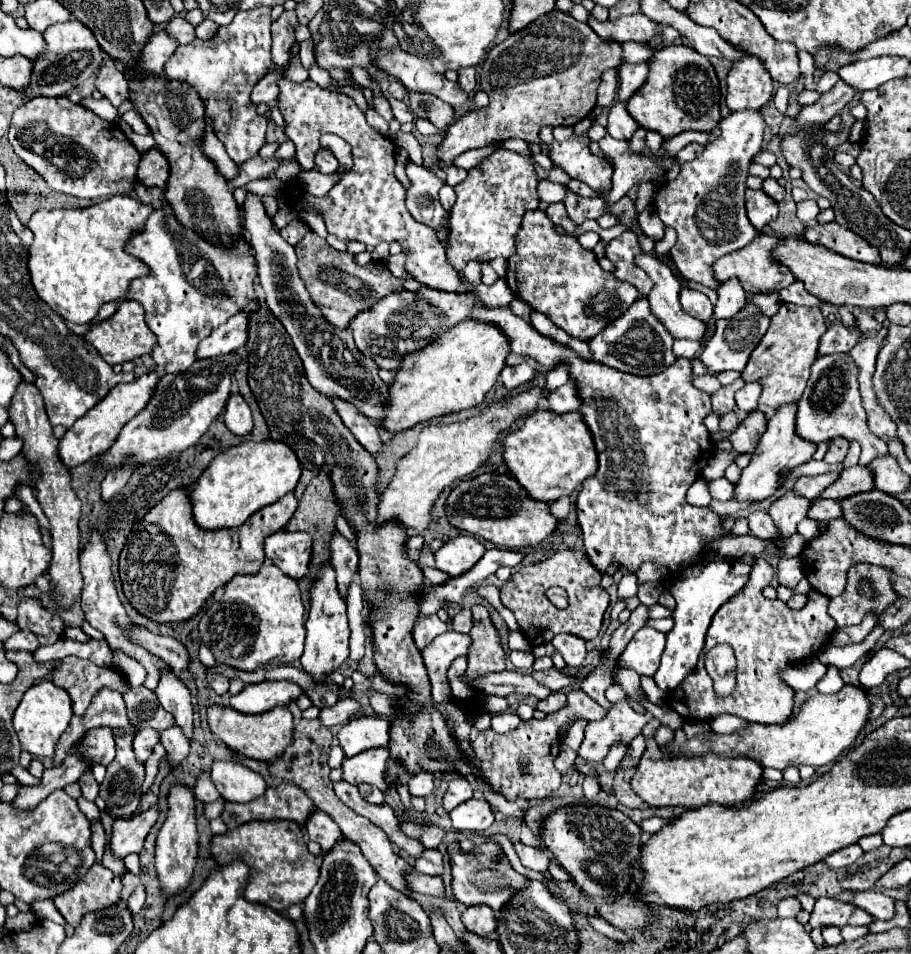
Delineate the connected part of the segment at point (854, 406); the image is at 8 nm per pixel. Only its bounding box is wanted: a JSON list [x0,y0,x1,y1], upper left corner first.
[796,352,888,466]

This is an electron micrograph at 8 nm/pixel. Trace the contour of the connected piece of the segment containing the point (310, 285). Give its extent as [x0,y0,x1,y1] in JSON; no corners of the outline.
[294,232,406,328]

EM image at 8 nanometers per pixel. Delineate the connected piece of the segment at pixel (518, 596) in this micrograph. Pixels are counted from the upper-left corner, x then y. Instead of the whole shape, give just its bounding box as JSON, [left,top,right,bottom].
[500,550,608,646]

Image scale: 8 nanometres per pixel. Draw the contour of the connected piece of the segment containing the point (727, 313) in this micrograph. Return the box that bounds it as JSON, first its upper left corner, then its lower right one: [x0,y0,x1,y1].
[714,278,746,318]

